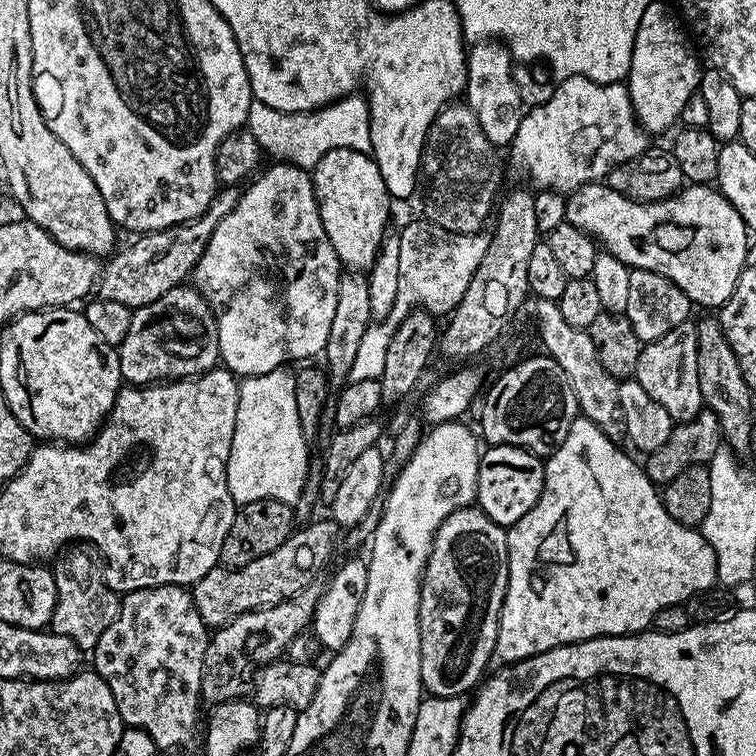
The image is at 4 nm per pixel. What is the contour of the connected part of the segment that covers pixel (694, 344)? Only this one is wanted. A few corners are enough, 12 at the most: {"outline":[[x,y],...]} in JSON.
{"outline":[[691,319],[640,349],[634,377],[674,422],[693,420],[698,334]]}

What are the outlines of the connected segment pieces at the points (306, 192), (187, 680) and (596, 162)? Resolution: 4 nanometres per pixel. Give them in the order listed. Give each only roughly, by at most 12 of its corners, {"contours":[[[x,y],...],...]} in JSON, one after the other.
{"contours":[[[265,167],[194,286],[240,378],[321,355],[340,259],[311,175]],[[179,584],[123,593],[91,653],[120,719],[188,744],[210,629]],[[571,76],[525,111],[513,162],[571,194],[649,151],[627,83]]]}

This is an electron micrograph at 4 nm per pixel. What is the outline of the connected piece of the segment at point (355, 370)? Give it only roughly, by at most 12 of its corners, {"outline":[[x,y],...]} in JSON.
{"outline":[[426,218],[399,229],[398,298],[369,324],[349,381],[379,380],[413,309],[436,318],[462,302],[487,231]]}

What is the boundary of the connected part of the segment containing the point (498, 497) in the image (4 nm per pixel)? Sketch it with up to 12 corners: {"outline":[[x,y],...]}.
{"outline":[[483,449],[475,503],[511,526],[538,502],[545,461]]}

